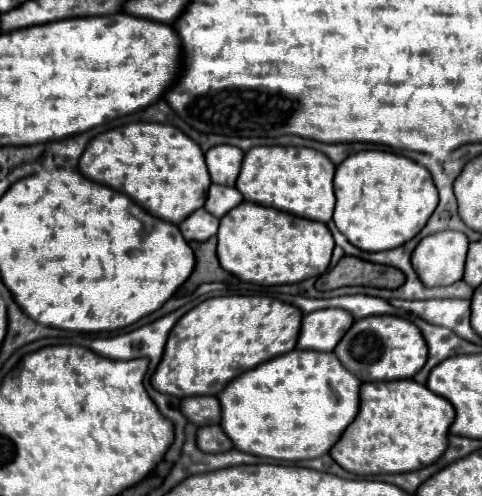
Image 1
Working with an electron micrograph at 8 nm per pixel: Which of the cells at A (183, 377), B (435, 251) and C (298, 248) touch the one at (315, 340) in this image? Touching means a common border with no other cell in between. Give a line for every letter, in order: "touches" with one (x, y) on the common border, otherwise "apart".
A: touches (299, 331)
B: apart
C: apart

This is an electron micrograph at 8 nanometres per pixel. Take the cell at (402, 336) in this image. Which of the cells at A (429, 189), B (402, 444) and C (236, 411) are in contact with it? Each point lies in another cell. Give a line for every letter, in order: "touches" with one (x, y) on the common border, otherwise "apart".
A: apart
B: touches (369, 381)
C: touches (345, 367)

